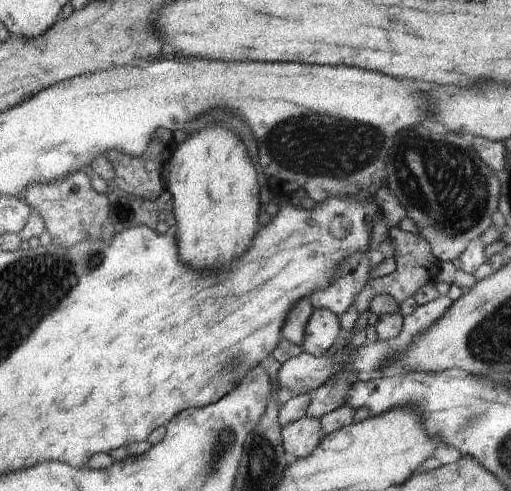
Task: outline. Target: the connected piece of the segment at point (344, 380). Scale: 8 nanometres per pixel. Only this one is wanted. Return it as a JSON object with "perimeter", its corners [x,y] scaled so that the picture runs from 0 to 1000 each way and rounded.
{"perimeter":[[[654,754],[646,770],[630,786],[609,794],[611,815],[603,827],[597,847],[607,851],[630,851],[646,839],[677,823],[677,802],[693,778],[712,776],[706,760],[697,762],[697,754]]]}

